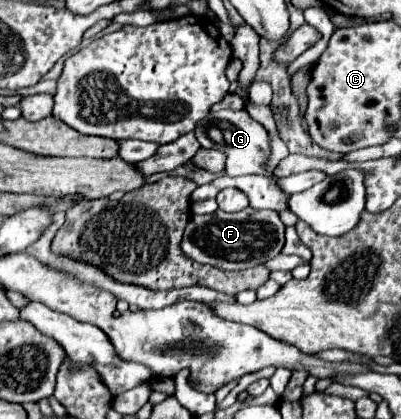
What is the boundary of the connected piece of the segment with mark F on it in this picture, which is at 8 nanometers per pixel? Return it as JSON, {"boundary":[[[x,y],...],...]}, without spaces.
{"boundary":[[[245,207],[237,213],[215,211],[211,215],[191,215],[183,239],[181,251],[185,257],[197,263],[209,263],[217,269],[239,271],[265,263],[267,259],[281,253],[285,243],[285,225],[275,211],[257,211]]]}

